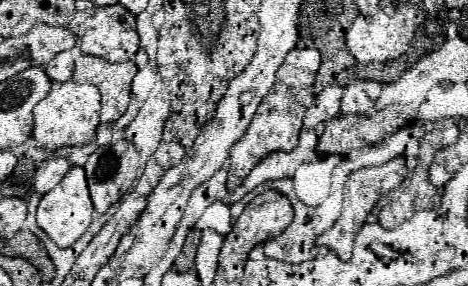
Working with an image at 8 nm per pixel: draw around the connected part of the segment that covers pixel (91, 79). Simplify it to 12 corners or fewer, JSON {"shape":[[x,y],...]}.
{"shape":[[90,54],[74,62],[74,82],[98,86],[100,122],[118,120],[130,104],[138,68]]}

